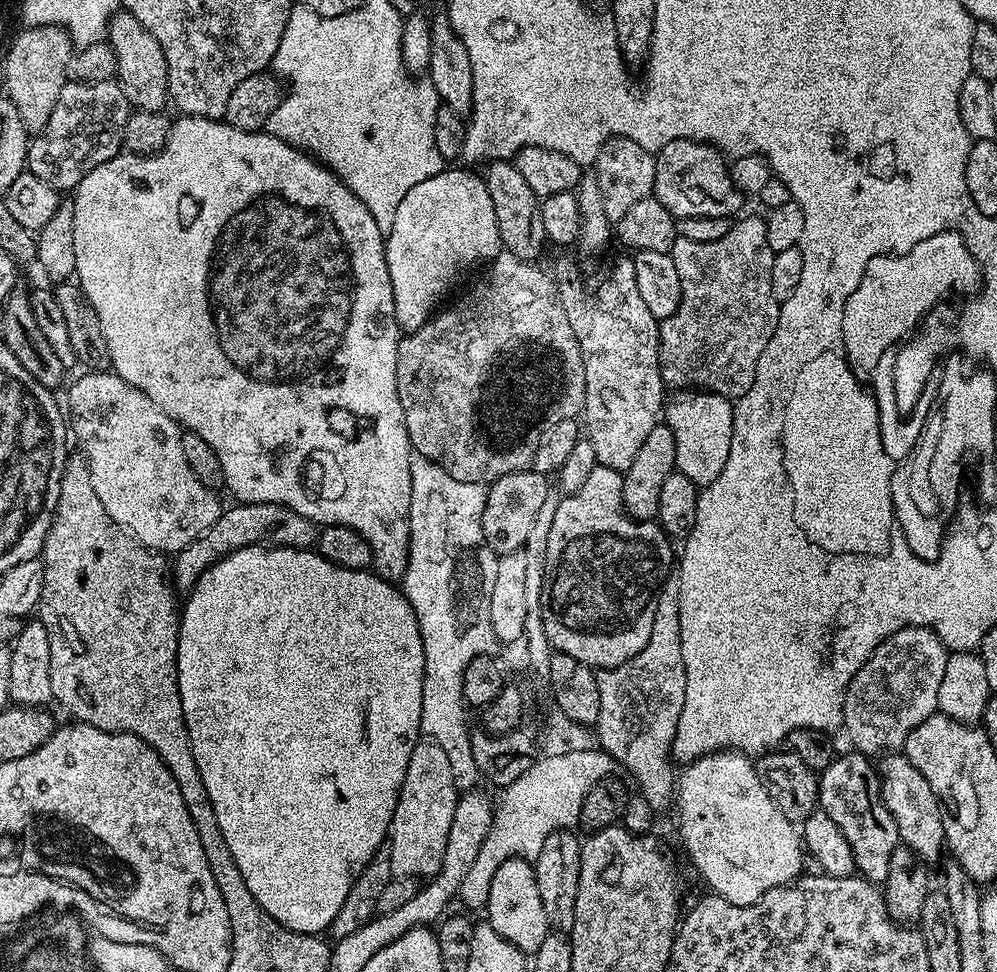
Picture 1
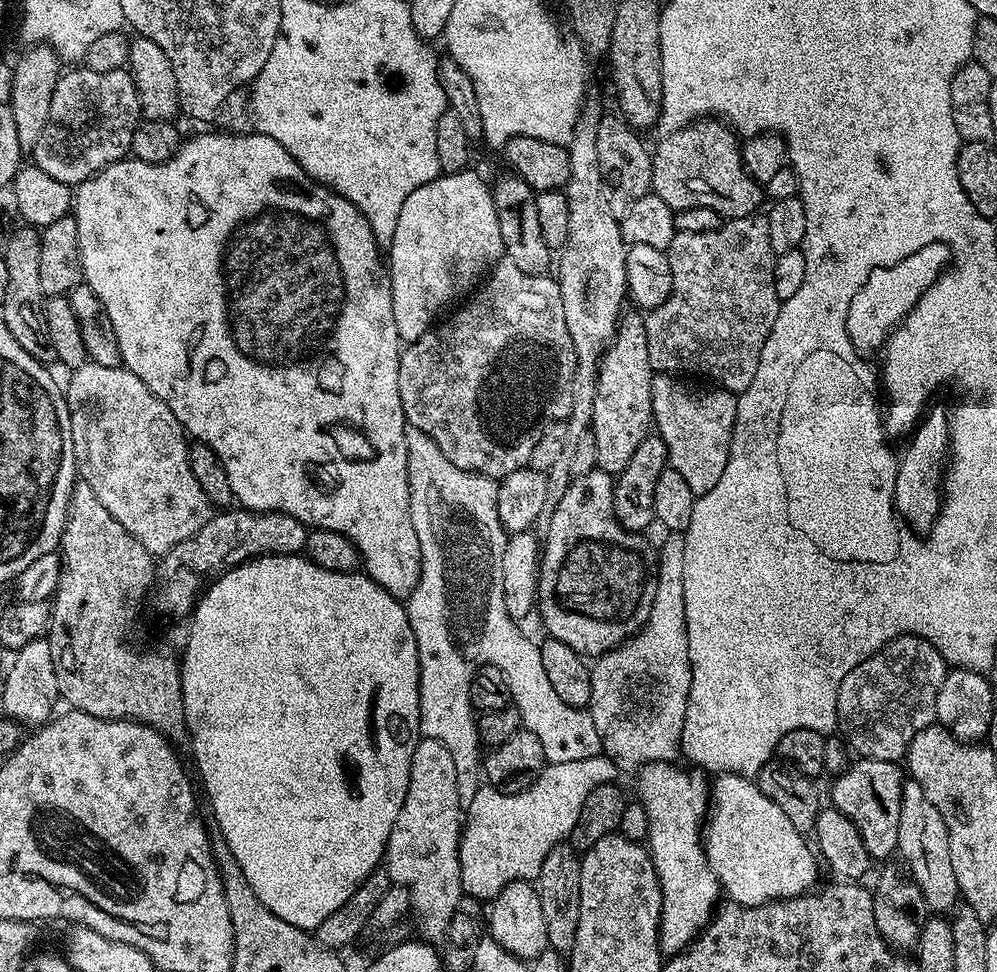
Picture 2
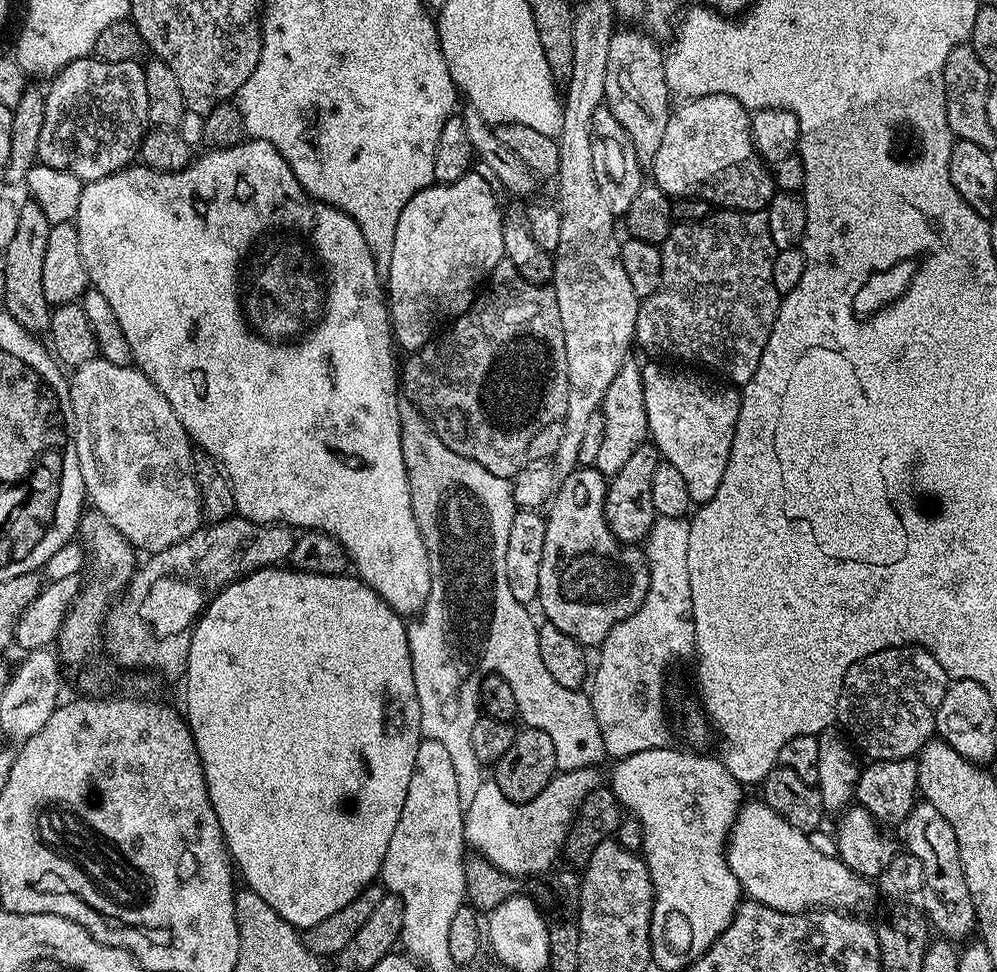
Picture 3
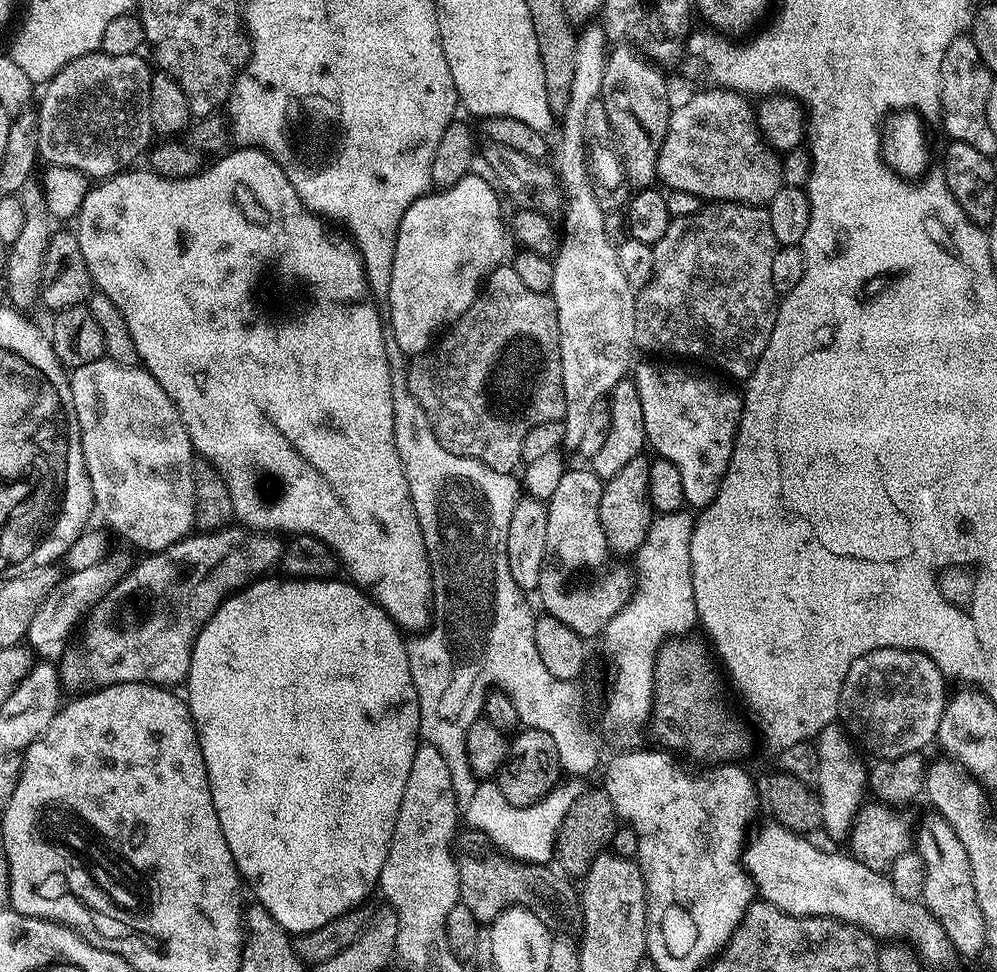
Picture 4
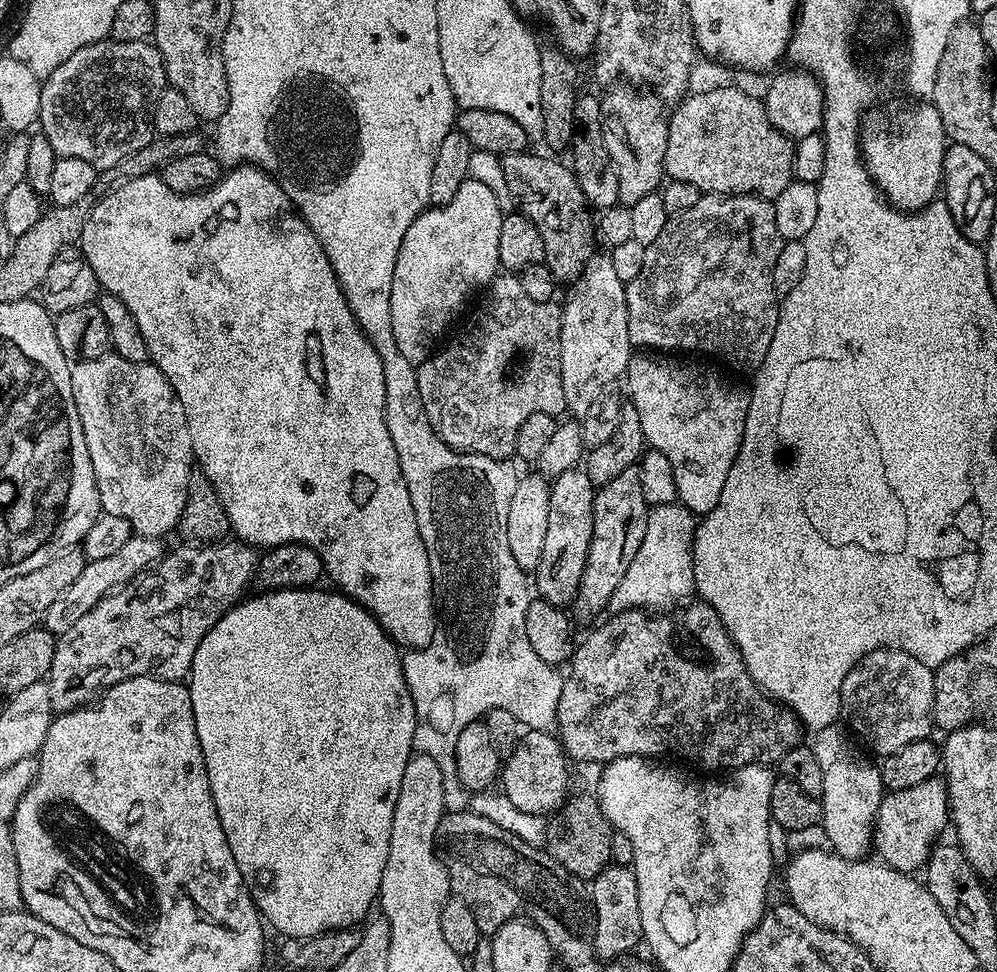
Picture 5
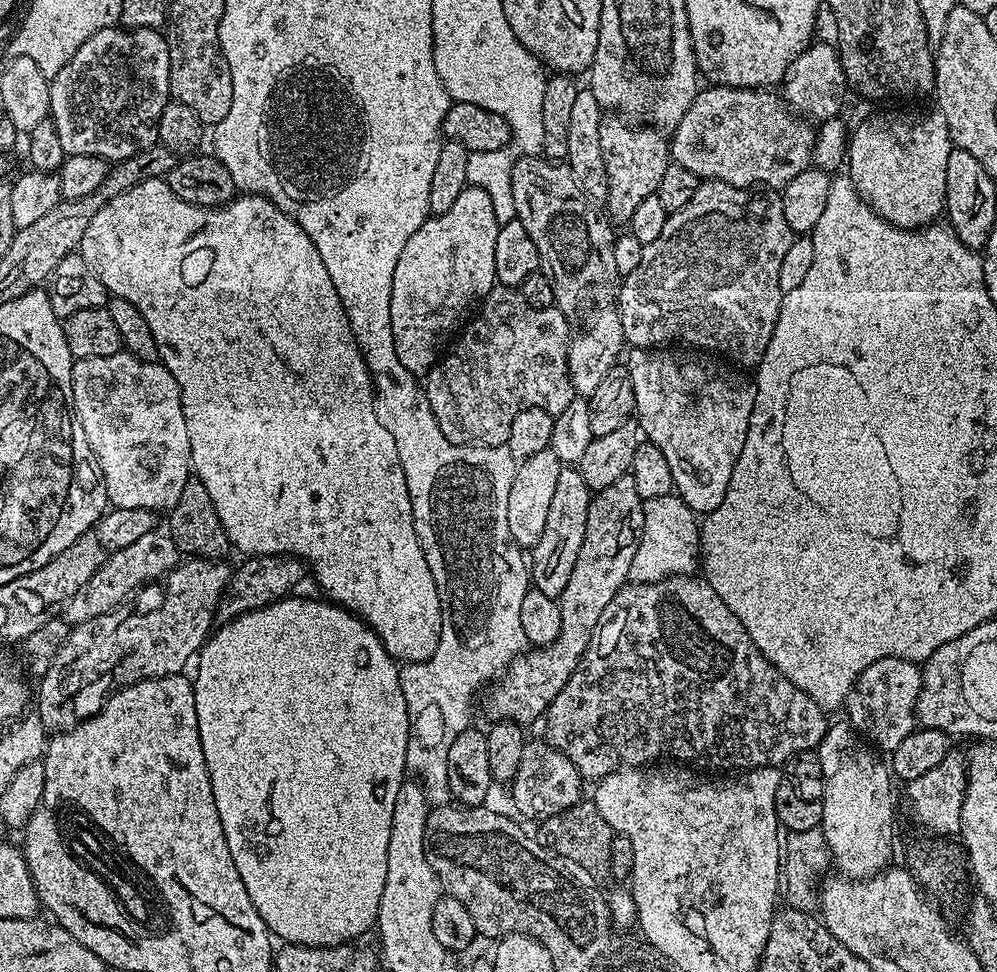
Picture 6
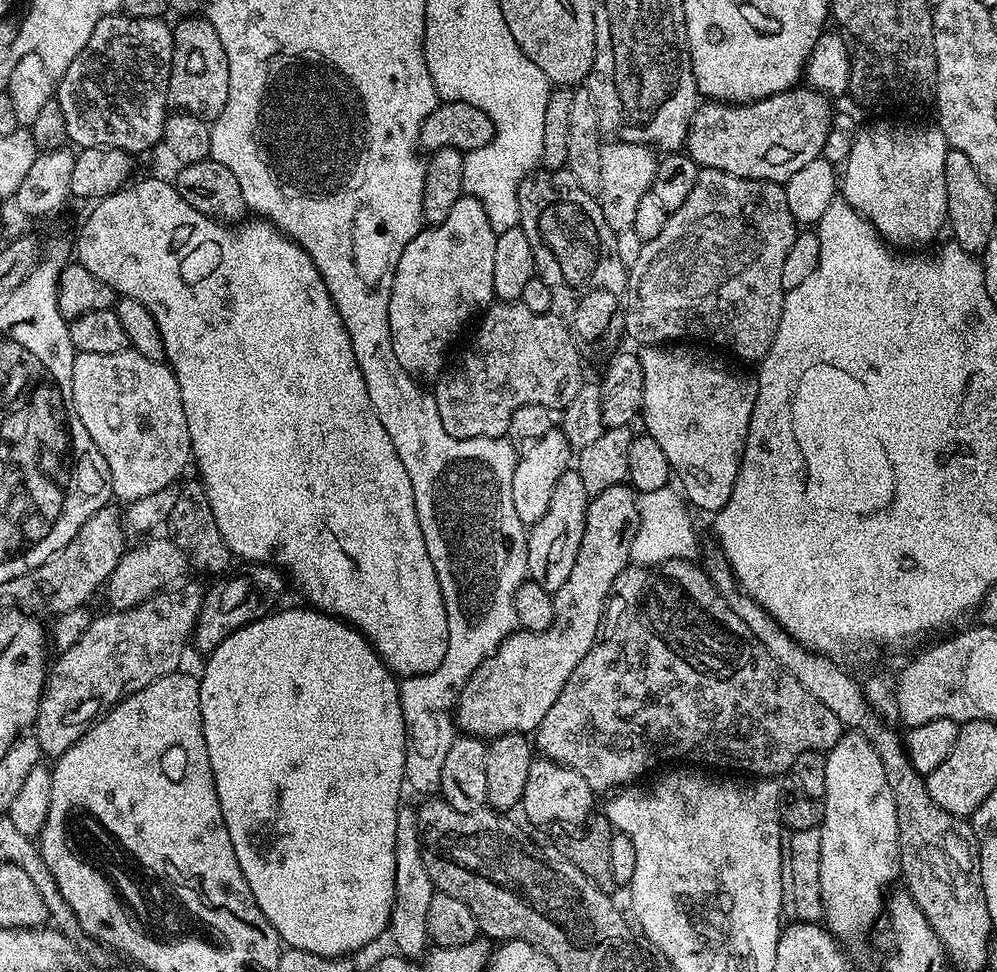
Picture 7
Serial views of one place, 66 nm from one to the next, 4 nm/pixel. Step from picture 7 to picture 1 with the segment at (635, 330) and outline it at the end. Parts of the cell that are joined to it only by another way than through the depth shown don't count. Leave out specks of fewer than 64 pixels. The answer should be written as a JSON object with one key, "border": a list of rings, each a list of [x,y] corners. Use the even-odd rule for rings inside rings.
{"border":[[[748,216],[745,220],[737,219],[731,225],[728,233],[716,241],[696,242],[689,238],[677,236],[670,253],[675,268],[678,269],[678,278],[682,282],[682,298],[678,310],[670,314],[670,318],[660,321],[660,373],[665,385],[672,390],[703,390],[705,392],[716,392],[719,396],[739,398],[750,390],[754,383],[754,370],[758,366],[758,358],[762,350],[766,350],[766,342],[774,334],[774,326],[778,326],[778,314],[780,313],[780,301],[774,298],[774,290],[770,286],[770,266],[774,266],[776,253],[772,251],[770,241],[766,239],[766,219],[761,216]]]}

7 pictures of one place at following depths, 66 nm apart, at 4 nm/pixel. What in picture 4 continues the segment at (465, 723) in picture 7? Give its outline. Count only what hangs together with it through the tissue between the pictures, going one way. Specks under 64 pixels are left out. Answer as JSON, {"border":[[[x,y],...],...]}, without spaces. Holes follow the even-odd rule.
{"border":[[[641,454],[630,458],[626,467],[618,470],[614,478],[610,478],[602,490],[602,502],[598,506],[598,518],[602,524],[609,553],[631,557],[643,544],[643,540],[650,530],[654,517],[654,509],[648,501],[648,475],[650,474],[650,460]]]}

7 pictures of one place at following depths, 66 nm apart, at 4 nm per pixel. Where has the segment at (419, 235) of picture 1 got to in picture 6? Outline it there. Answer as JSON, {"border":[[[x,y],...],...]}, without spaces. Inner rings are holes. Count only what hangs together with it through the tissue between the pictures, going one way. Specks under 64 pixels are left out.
{"border":[[[469,186],[458,194],[458,198],[454,198],[454,206],[450,206],[450,210],[429,215],[424,224],[410,234],[406,246],[402,246],[398,266],[394,266],[394,286],[390,290],[390,326],[394,330],[394,350],[398,350],[398,362],[402,362],[402,366],[406,366],[413,376],[423,377],[440,359],[442,349],[449,343],[448,335],[452,327],[459,322],[468,304],[475,305],[491,288],[497,287],[494,245],[498,243],[499,229],[491,191],[487,187]]]}

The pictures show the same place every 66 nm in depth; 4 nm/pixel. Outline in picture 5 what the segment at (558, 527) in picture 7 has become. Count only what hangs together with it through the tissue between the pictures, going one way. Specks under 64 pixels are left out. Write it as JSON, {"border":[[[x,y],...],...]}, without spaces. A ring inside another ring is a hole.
{"border":[[[577,466],[566,470],[566,474],[558,474],[551,481],[550,484],[550,518],[546,521],[546,542],[542,545],[542,558],[538,562],[538,566],[534,570],[534,576],[536,576],[536,584],[534,580],[534,588],[536,588],[541,597],[550,601],[552,604],[559,604],[561,606],[568,606],[575,601],[576,590],[580,587],[580,579],[584,573],[584,567],[586,567],[586,554],[590,550],[590,538],[592,537],[592,507],[594,506],[594,498],[596,497],[596,488],[590,482],[587,472],[584,471],[583,467]]]}

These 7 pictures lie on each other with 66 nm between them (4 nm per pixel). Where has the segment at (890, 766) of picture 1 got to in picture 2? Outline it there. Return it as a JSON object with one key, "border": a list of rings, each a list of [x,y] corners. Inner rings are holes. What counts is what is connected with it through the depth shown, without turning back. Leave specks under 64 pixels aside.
{"border":[[[911,778],[905,779],[900,799],[896,846],[899,855],[904,855],[908,863],[907,871],[922,890],[929,909],[936,914],[951,913],[957,907],[961,895],[958,878],[954,878],[954,866],[950,863],[950,838],[946,822],[942,814],[938,814],[938,806],[926,798],[926,790],[922,790],[922,786],[918,786],[918,782]]]}

